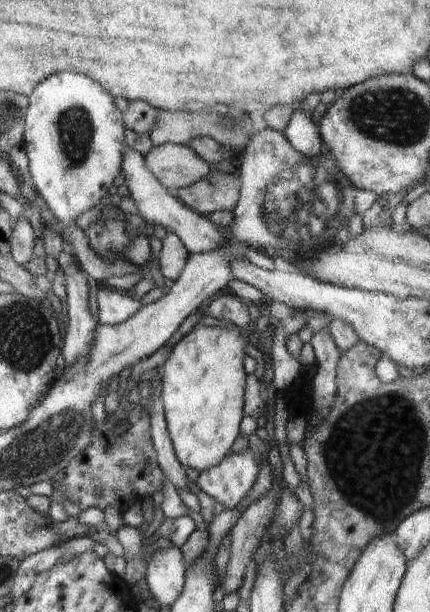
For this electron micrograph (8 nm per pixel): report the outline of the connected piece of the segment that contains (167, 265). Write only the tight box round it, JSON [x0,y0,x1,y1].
[159,231,188,281]

